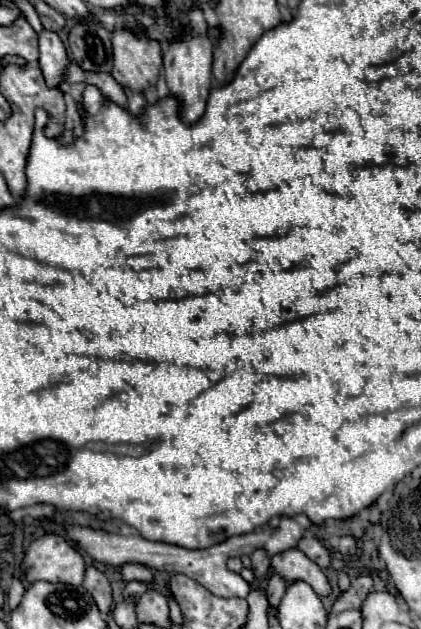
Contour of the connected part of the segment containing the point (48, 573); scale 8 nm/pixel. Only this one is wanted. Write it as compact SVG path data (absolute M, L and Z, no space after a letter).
M41 536L25 552L21 562L25 582L33 584L35 580L75 584L83 582L85 562L81 552L63 536Z

